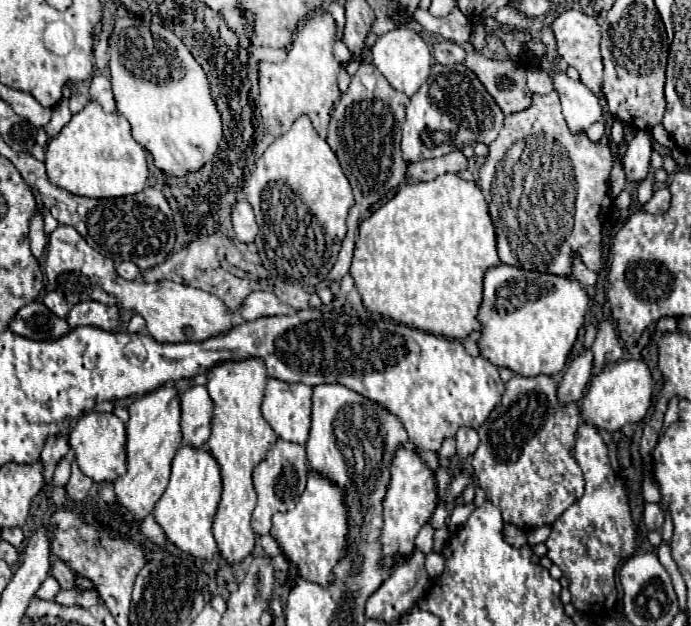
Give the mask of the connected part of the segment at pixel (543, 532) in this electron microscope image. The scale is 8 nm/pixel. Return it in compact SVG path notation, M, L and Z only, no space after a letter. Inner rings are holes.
M543 525L543 527L535 529L535 531L529 531L529 533L527 533L527 543L529 543L531 547L535 547L537 543L543 543L543 541L549 537L549 533L551 533L551 527L549 527L549 525Z

